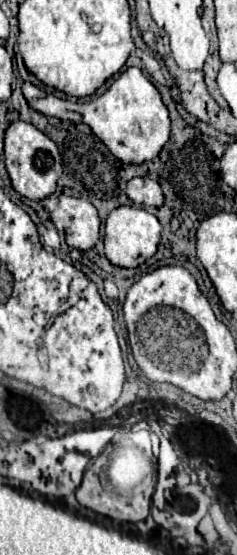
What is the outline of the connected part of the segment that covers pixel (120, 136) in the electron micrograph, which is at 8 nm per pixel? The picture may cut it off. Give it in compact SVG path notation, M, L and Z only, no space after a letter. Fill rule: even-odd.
M128 68L120 74L120 78L98 98L88 102L64 100L54 94L46 94L38 86L24 82L22 86L24 98L30 108L42 112L44 116L56 116L60 120L84 122L92 128L92 132L106 144L106 148L124 164L144 164L158 156L162 146L170 138L170 118L168 110L154 88L154 84L144 76L140 68Z

